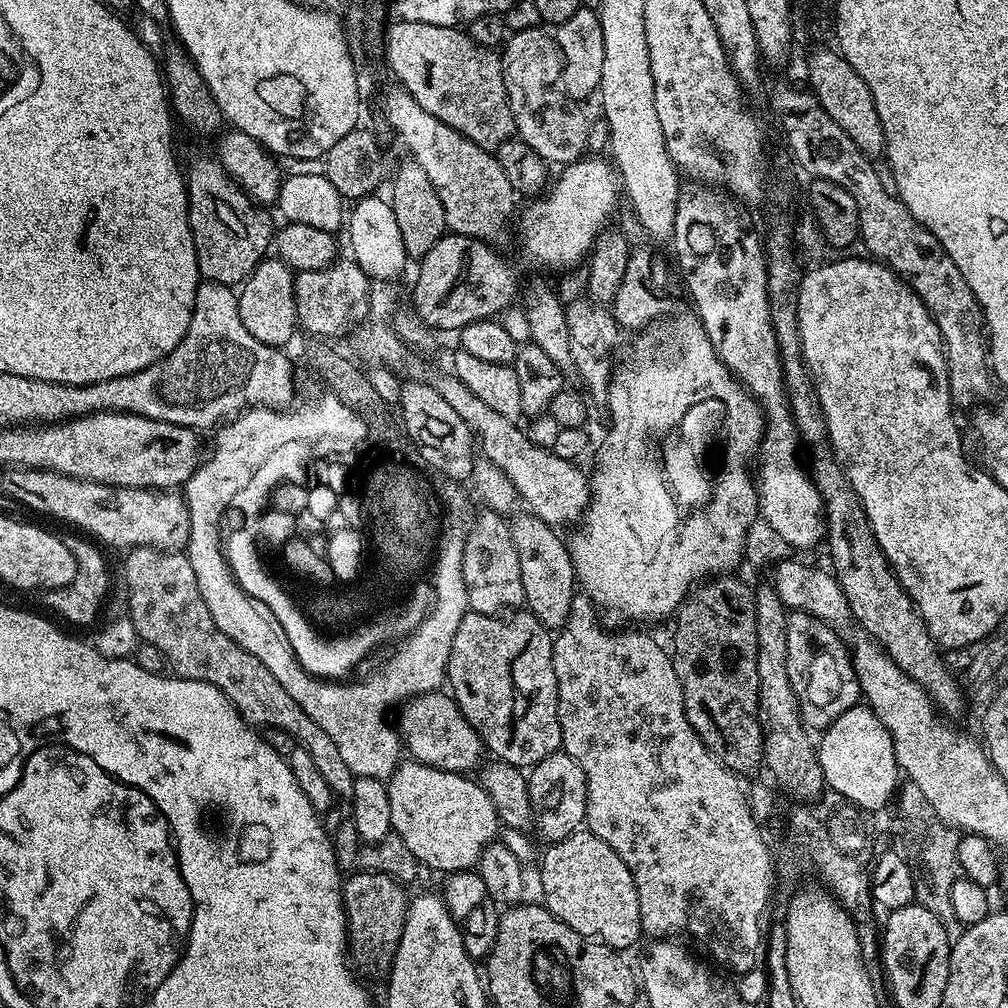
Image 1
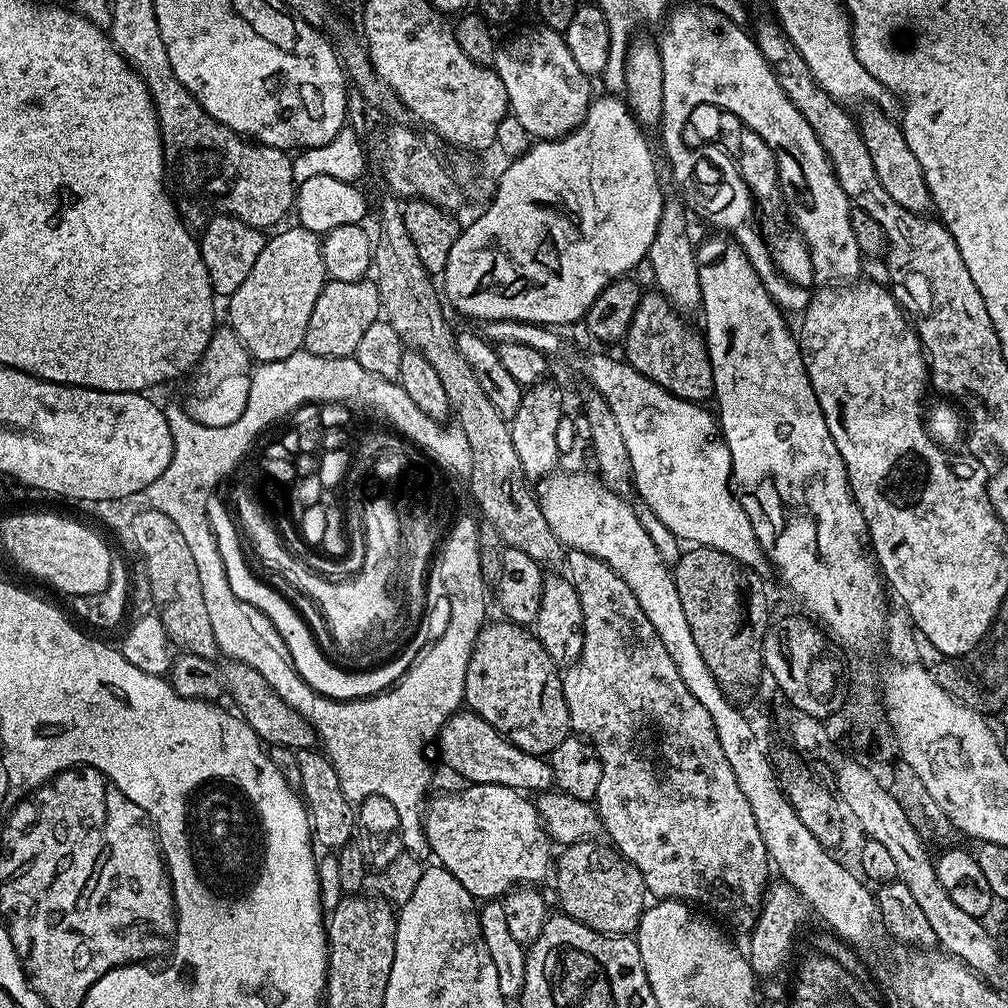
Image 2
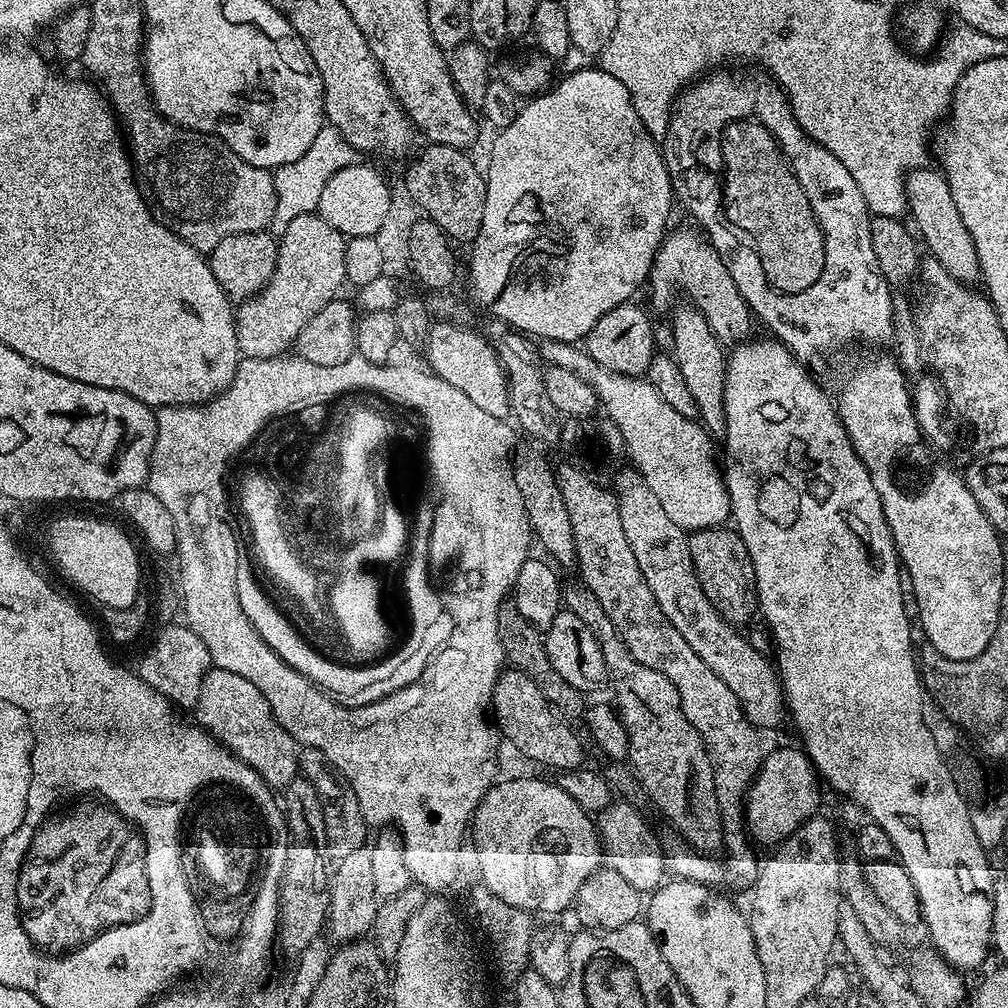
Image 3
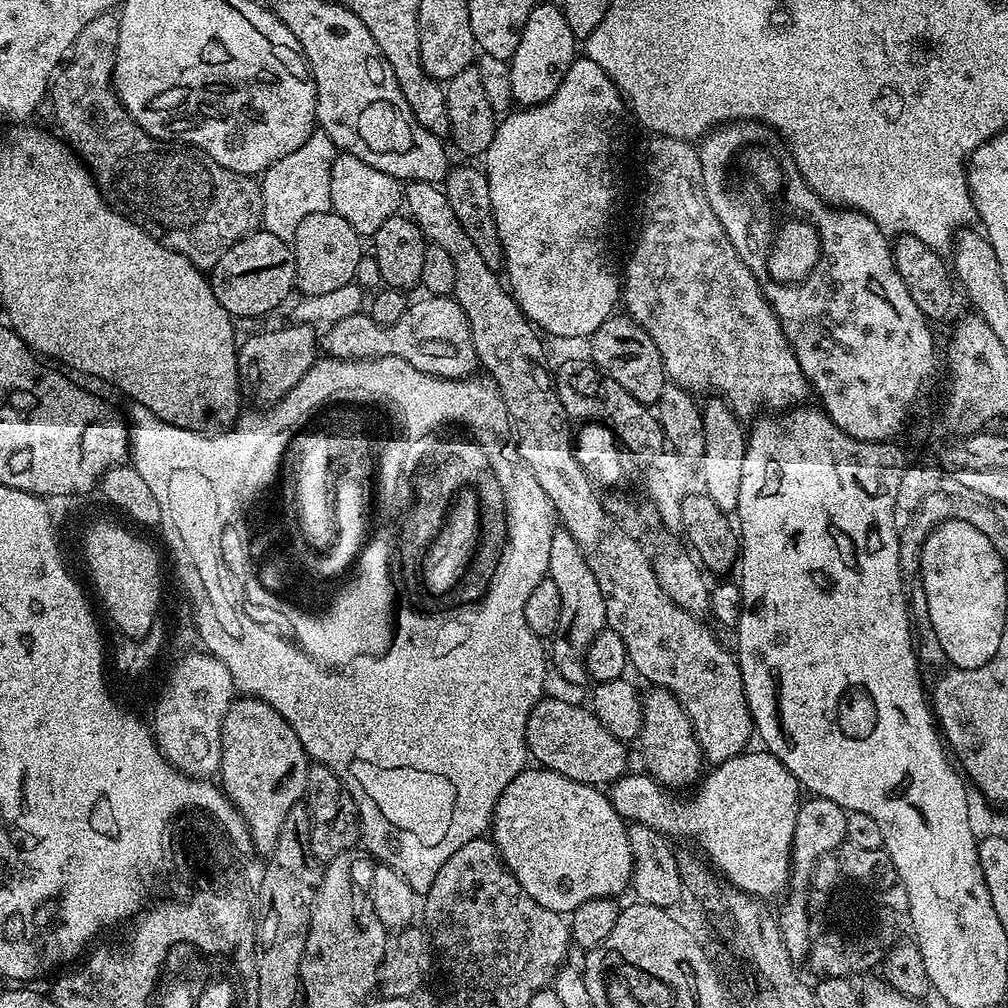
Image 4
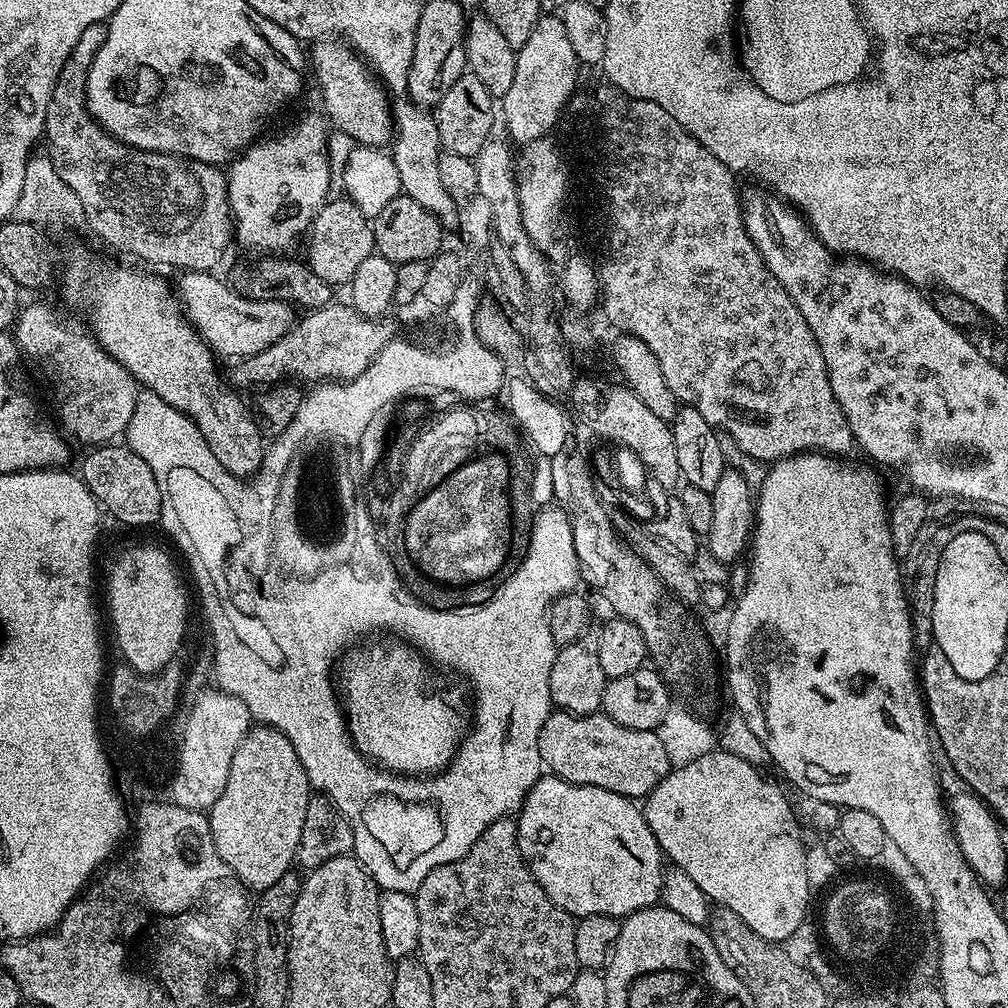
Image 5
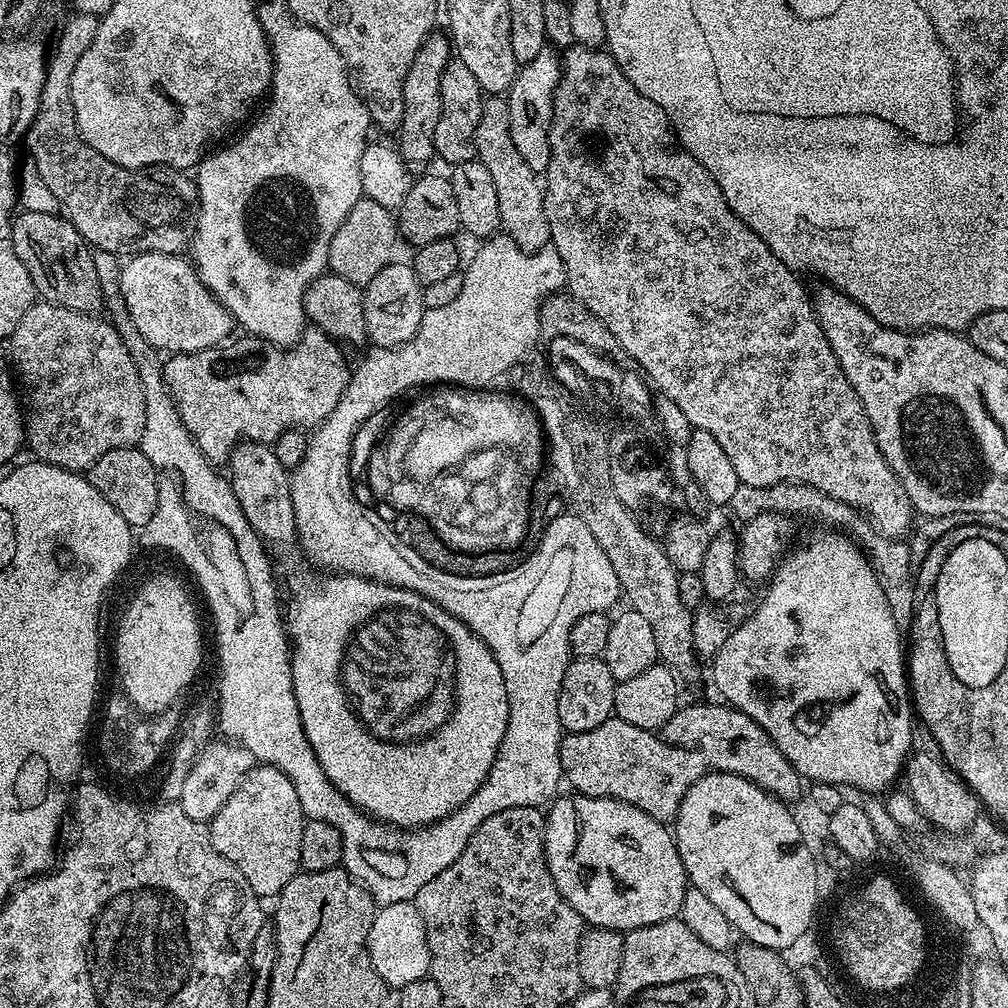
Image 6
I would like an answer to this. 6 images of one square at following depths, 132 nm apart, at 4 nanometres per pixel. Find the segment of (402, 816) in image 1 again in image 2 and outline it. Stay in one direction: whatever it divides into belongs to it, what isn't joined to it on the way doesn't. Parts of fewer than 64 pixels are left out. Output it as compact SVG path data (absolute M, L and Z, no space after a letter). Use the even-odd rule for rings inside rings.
M468 784L464 786L461 792L456 792L453 796L436 796L433 795L427 801L426 811L424 812L424 836L428 839L428 847L431 855L436 855L439 867L450 870L450 874L454 874L454 878L458 878L458 882L462 882L462 886L466 886L466 890L477 901L492 902L497 898L503 897L512 891L514 886L540 886L543 880L549 879L550 873L554 868L554 852L552 856L552 848L554 849L554 841L546 831L546 825L536 812L536 805L525 793L517 792L515 788L507 788L506 786L494 786L493 784Z

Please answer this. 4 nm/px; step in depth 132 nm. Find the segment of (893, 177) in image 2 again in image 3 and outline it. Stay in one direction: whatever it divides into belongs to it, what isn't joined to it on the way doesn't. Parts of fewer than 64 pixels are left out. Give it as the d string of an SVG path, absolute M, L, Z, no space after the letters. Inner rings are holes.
M928 166L916 168L904 179L904 193L908 199L906 210L910 216L912 214L911 223L923 247L932 251L929 252L931 259L938 261L950 278L969 286L979 285L982 277L978 250L974 250L974 238L970 238L970 230L966 230L966 222L962 222L962 214L958 214L954 194L950 194L950 186L943 171L934 172L930 169Z

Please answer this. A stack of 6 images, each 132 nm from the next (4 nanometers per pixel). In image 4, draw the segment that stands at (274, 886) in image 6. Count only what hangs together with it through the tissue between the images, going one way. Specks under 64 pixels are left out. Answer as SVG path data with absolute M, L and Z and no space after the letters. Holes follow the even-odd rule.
M240 698L230 706L222 724L218 780L223 795L228 796L232 805L243 814L257 853L271 853L278 842L282 822L286 822L286 814L305 799L309 763L310 757L298 734L294 734L286 718L265 700Z

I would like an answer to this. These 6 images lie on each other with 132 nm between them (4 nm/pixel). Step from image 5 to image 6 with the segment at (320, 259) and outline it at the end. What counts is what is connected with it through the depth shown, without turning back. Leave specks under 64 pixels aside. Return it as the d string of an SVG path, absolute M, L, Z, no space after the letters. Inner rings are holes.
M361 198L354 210L338 226L338 234L334 234L334 242L330 242L330 254L328 255L328 268L331 275L346 278L348 282L358 285L366 285L378 270L382 270L388 264L393 263L392 251L398 241L398 220L393 209L380 206L378 202L367 198Z

